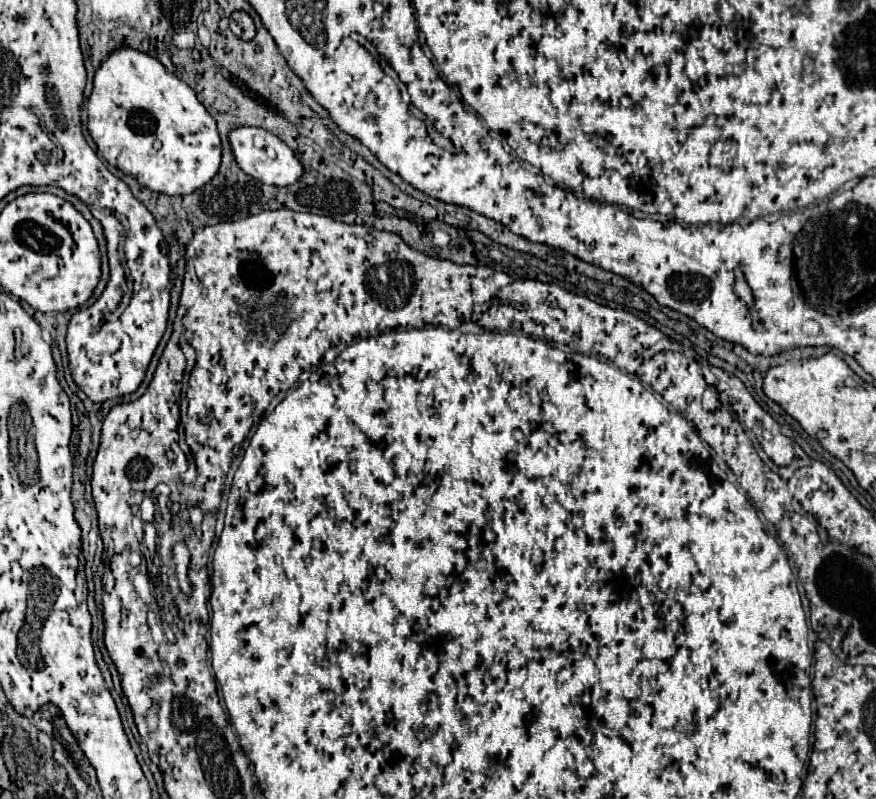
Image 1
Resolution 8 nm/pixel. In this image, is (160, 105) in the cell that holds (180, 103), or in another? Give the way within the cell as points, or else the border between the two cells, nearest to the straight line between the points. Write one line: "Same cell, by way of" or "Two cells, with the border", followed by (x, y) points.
Same cell, by way of (170, 107)

